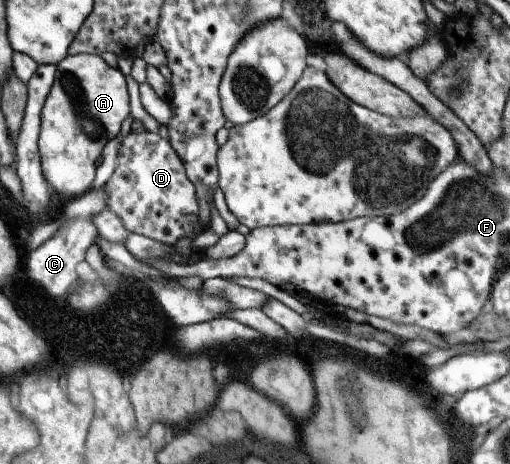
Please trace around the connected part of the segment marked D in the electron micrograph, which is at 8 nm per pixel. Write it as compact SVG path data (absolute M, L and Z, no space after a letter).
M143 131L141 134L128 133L117 150L117 163L111 177L104 183L106 207L120 217L121 223L131 234L141 234L164 244L174 244L180 239L189 238L202 227L198 220L199 206L195 188L187 179L183 164L172 150L170 143L159 134Z

